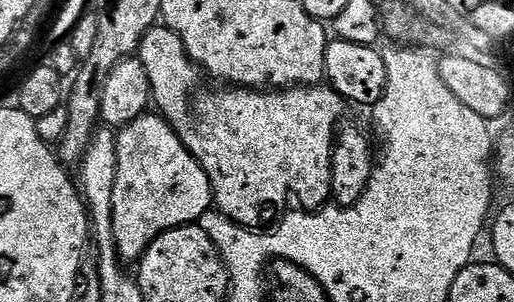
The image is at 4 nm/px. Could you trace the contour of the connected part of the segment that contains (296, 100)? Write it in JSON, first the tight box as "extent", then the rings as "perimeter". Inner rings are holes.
{"extent":[136,24,348,228],"perimeter":[[[155,24],[155,26],[147,32],[144,36],[144,40],[138,46],[136,57],[140,60],[140,64],[144,64],[144,72],[148,72],[150,97],[153,105],[156,107],[157,113],[161,114],[162,117],[169,122],[172,129],[177,132],[180,141],[182,141],[182,143],[188,148],[188,152],[196,159],[196,161],[198,161],[200,168],[204,168],[204,172],[210,181],[210,190],[214,193],[213,205],[216,207],[218,213],[228,216],[236,224],[240,224],[247,228],[266,228],[287,209],[285,206],[289,204],[290,198],[295,198],[295,200],[302,205],[299,207],[306,212],[323,209],[323,207],[331,201],[332,195],[330,193],[330,181],[332,180],[332,172],[330,169],[332,168],[334,136],[339,129],[340,123],[343,121],[343,119],[341,120],[342,113],[348,109],[348,106],[335,90],[330,89],[329,85],[315,84],[313,86],[270,88],[265,92],[258,88],[218,88],[222,90],[197,90],[194,86],[201,84],[203,75],[200,73],[199,67],[195,66],[193,60],[187,56],[186,49],[180,40],[180,36],[176,36],[176,32],[172,32],[165,24]]]}

